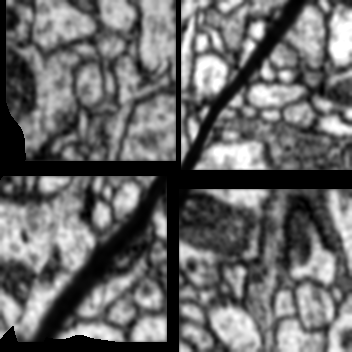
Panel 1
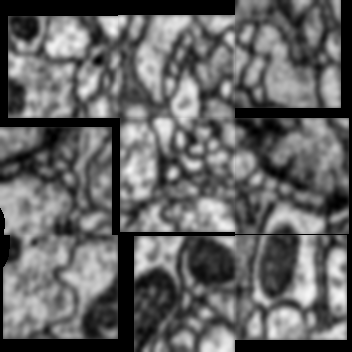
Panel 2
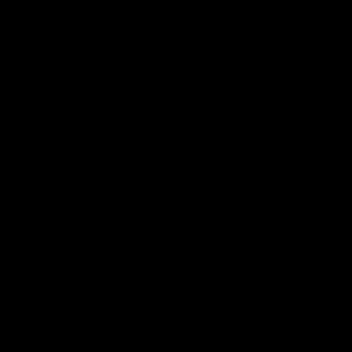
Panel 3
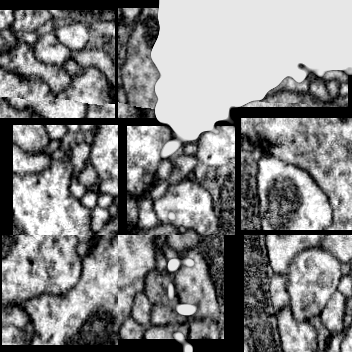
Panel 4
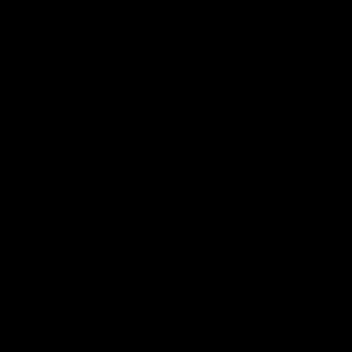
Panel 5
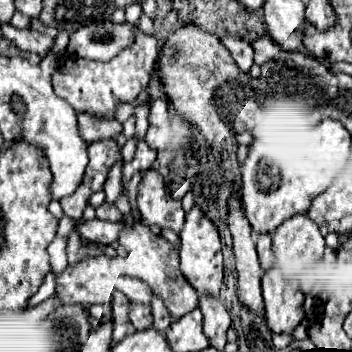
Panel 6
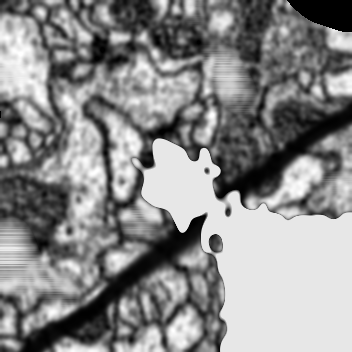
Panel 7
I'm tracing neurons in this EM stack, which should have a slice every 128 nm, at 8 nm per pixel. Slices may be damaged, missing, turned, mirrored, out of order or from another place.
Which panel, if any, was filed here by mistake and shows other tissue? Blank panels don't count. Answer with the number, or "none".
none

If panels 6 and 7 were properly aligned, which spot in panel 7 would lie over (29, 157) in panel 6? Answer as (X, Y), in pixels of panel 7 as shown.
(78, 156)

